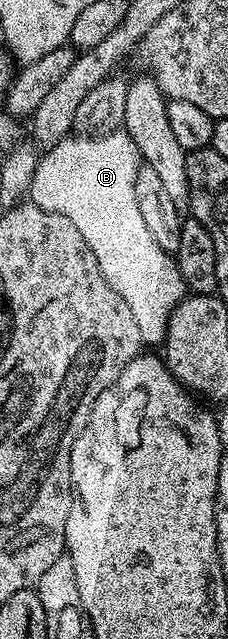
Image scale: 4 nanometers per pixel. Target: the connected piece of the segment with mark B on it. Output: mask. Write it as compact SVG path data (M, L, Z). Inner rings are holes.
M126 132L101 134L98 138L68 136L40 157L31 181L29 198L45 212L65 216L65 220L73 223L77 232L85 236L85 244L93 248L93 256L97 256L97 264L105 280L109 280L109 288L113 288L113 292L117 292L117 296L121 296L121 300L125 300L133 311L141 340L148 347L158 347L162 343L163 333L167 331L167 321L173 308L183 301L188 289L181 280L174 257L159 247L153 236L149 236L149 228L145 228L145 220L141 220L141 208L137 208L135 191L140 165L137 148Z

